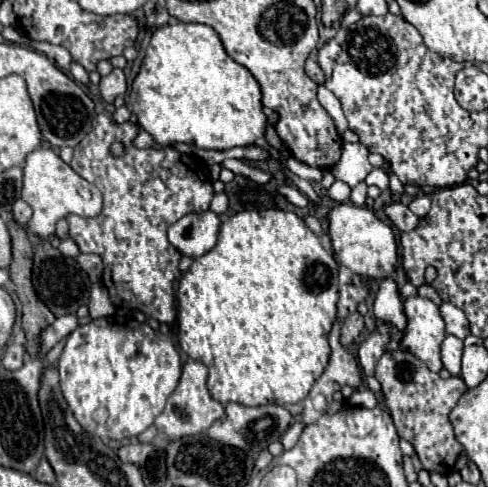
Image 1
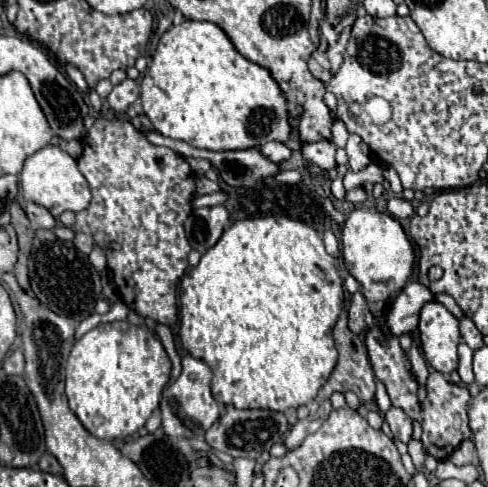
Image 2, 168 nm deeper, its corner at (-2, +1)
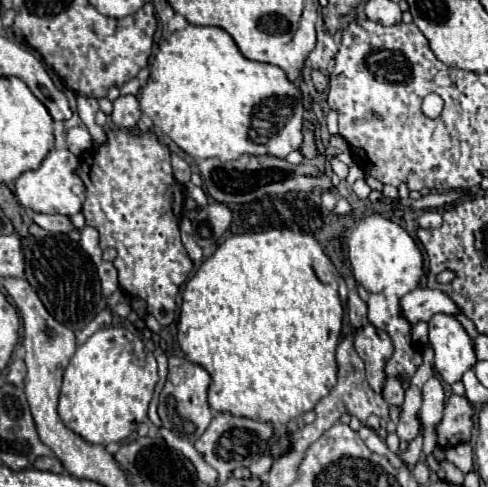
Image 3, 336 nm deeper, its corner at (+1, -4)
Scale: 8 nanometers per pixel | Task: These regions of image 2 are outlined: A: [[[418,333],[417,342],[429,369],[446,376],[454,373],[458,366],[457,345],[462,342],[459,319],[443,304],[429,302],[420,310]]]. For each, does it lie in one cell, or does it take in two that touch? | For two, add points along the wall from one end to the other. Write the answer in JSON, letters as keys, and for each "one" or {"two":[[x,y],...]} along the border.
{"A":"one"}

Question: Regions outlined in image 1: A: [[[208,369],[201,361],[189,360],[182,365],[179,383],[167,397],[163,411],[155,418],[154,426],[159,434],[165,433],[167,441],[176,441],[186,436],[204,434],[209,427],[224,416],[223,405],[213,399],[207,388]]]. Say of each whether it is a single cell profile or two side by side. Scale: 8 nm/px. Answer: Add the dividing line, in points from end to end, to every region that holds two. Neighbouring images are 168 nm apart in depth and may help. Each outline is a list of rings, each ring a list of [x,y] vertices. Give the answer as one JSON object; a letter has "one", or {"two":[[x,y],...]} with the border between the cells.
{"A":"one"}

